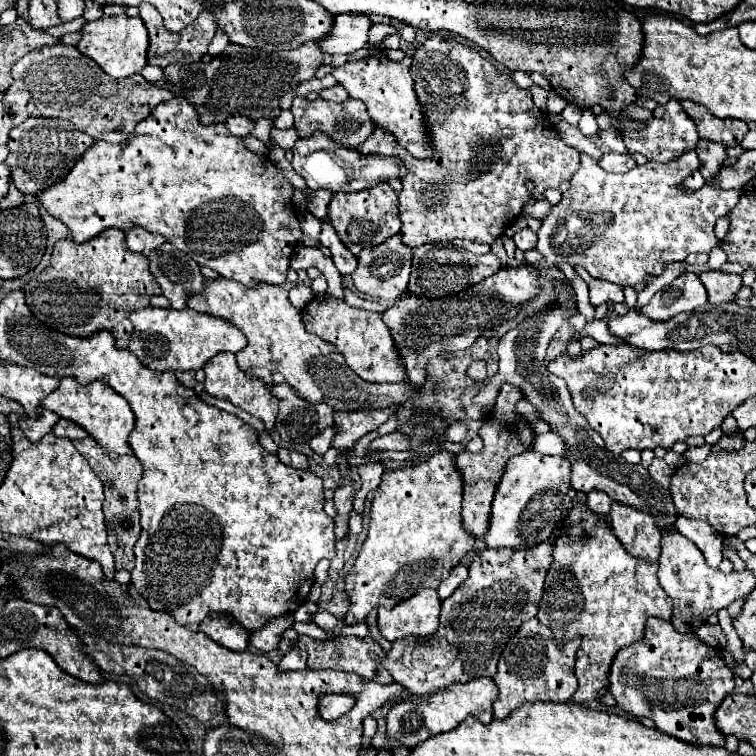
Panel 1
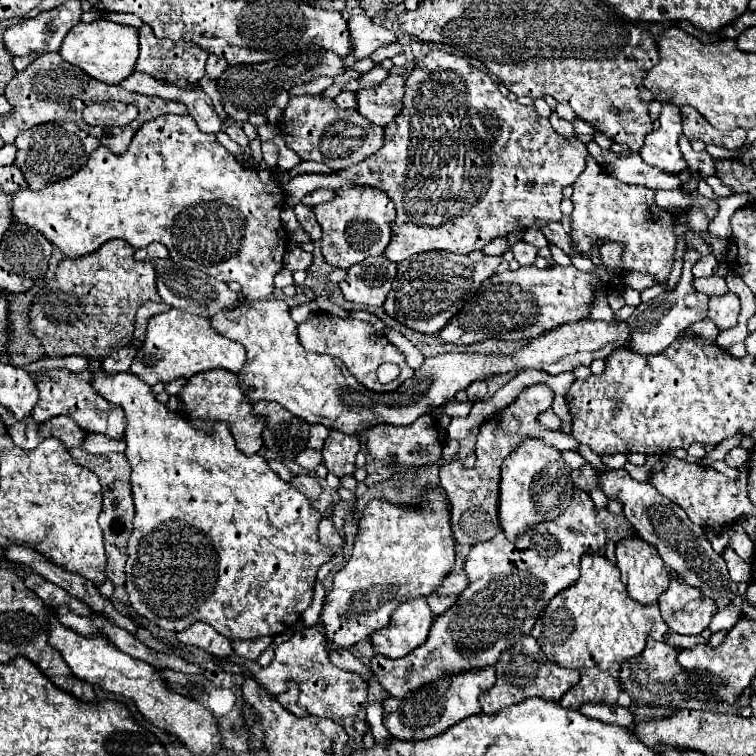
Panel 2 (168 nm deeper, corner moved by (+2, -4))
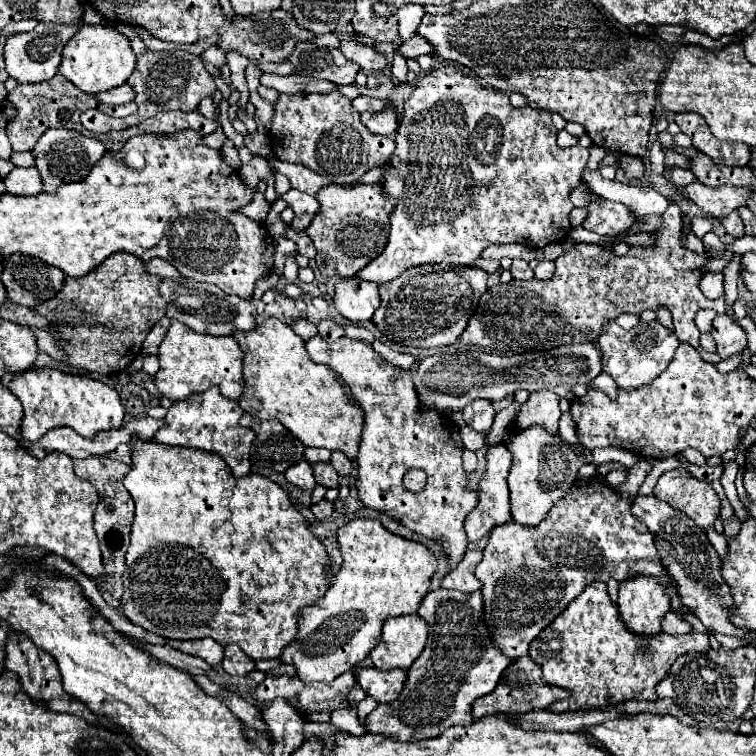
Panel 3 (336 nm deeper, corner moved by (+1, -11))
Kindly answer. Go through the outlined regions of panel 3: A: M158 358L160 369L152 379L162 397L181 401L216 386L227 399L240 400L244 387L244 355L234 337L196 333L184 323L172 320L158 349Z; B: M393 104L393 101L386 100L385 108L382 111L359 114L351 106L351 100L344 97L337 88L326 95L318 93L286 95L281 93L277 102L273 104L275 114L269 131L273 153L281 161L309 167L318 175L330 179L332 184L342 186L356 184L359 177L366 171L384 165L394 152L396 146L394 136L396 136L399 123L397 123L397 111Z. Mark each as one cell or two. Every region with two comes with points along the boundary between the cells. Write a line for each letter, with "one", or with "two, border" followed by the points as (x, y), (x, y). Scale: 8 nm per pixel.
A: one
B: two, border (360, 114), (360, 120), (372, 132), (393, 138)

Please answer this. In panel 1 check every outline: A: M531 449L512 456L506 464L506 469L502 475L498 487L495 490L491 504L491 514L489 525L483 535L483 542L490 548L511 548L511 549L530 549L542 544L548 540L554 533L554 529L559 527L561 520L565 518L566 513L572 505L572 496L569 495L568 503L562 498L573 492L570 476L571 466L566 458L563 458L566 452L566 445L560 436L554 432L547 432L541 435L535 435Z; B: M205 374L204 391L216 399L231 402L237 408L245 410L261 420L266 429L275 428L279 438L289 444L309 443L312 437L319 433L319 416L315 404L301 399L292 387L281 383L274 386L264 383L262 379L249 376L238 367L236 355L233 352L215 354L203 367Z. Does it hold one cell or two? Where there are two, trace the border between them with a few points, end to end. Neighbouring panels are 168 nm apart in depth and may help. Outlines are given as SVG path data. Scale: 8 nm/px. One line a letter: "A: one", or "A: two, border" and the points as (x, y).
A: two, border (531, 449), (545, 455), (562, 456)
B: two, border (271, 387), (271, 393), (278, 403), (278, 411), (274, 422), (275, 427)

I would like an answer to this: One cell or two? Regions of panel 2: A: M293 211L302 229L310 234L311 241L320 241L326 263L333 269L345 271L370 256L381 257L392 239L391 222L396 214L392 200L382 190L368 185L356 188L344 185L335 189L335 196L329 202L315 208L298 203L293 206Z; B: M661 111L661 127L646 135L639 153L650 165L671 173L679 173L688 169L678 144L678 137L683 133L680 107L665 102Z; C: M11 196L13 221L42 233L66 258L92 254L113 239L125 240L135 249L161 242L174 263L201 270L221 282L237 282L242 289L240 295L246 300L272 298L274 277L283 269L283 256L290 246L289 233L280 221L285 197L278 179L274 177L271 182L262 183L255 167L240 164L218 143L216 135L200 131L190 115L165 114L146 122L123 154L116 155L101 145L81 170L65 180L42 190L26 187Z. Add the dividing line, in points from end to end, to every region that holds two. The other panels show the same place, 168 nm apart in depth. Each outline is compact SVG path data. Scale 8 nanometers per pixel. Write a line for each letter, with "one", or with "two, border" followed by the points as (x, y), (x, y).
A: two, border (313, 208), (315, 221), (321, 229), (319, 240)
B: one
C: one

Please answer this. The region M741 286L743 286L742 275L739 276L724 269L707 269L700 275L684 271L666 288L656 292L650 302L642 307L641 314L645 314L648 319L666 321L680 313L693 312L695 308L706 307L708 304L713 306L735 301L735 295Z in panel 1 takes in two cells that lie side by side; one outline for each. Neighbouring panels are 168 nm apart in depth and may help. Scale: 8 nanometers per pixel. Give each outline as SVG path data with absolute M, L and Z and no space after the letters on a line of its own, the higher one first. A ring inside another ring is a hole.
M707 269L699 277L707 291L710 306L735 301L736 293L743 286L742 275L739 276L724 269Z
M684 271L666 288L656 292L650 302L642 307L641 314L645 314L648 319L666 321L708 304L708 294L699 275Z

